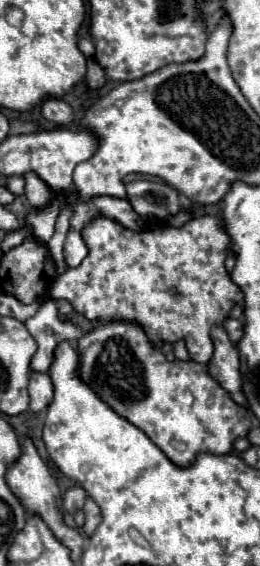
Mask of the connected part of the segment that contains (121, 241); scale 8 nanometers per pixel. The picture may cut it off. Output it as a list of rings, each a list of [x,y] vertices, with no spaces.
[[[211,215],[193,217],[183,227],[171,227],[167,223],[161,223],[161,227],[157,227],[159,223],[153,225],[155,227],[145,227],[141,233],[133,233],[121,227],[117,221],[105,217],[91,221],[83,229],[83,239],[89,247],[87,259],[79,267],[67,269],[59,279],[55,279],[55,283],[49,287],[49,295],[51,299],[67,299],[75,311],[83,313],[87,319],[125,319],[139,323],[153,343],[175,343],[177,339],[185,339],[191,361],[209,363],[213,355],[213,343],[209,337],[211,327],[223,325],[231,307],[235,303],[243,303],[241,289],[233,285],[223,265],[229,249],[229,237],[223,231],[221,219]]]

